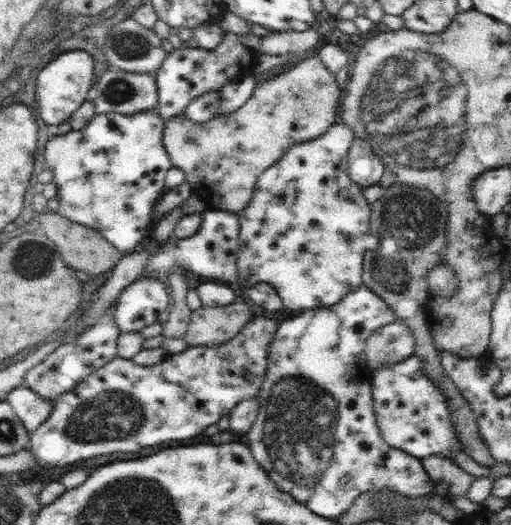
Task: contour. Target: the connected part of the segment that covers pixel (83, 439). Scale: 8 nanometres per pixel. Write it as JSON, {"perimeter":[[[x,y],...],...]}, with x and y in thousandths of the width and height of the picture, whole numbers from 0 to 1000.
{"perimeter":[[[497,602],[454,648],[427,661],[372,661],[350,672],[331,672],[313,693],[280,697],[256,684],[227,680],[182,707],[164,726],[125,747],[104,766],[104,781],[70,821],[57,829],[57,859],[74,886],[114,890],[166,878],[170,872],[219,870],[297,851],[321,840],[372,836],[409,810],[427,806],[434,792],[450,790],[458,773],[497,750],[507,752],[509,735],[524,707],[524,667],[536,648],[544,615],[517,604]]]}

